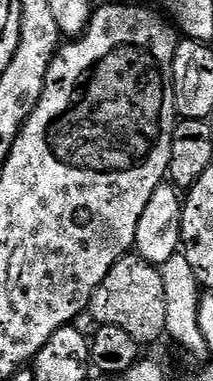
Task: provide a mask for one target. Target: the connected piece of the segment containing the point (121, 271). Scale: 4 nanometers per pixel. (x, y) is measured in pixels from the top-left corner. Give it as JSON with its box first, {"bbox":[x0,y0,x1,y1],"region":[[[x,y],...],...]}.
{"bbox":[89,253,167,345],"region":[[[134,253],[124,255],[122,259],[117,261],[117,265],[113,265],[113,269],[109,269],[105,281],[101,281],[101,285],[97,285],[97,289],[91,298],[89,315],[96,319],[94,321],[96,324],[125,329],[125,333],[129,333],[129,337],[133,337],[141,345],[155,343],[159,338],[164,338],[167,329],[166,295],[160,268],[156,264],[146,263],[144,259],[140,259]]]}

